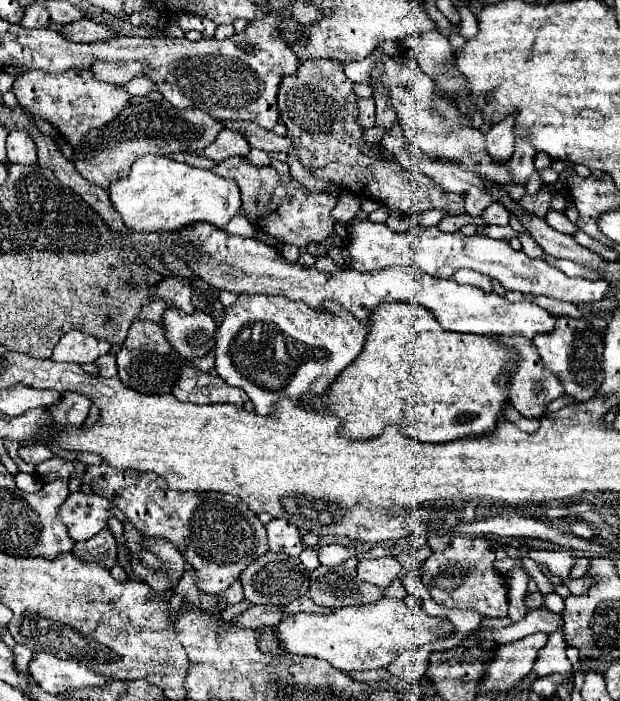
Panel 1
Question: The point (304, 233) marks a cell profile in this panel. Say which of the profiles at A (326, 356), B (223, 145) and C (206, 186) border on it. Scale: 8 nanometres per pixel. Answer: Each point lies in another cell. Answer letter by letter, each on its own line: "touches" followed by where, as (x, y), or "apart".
A: apart
B: touches (230, 157)
C: touches (233, 181)

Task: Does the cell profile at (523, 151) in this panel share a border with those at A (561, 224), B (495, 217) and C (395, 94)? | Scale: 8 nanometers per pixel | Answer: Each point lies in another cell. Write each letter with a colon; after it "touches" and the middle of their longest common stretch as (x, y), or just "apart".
A: apart
B: apart
C: touches (509, 173)

